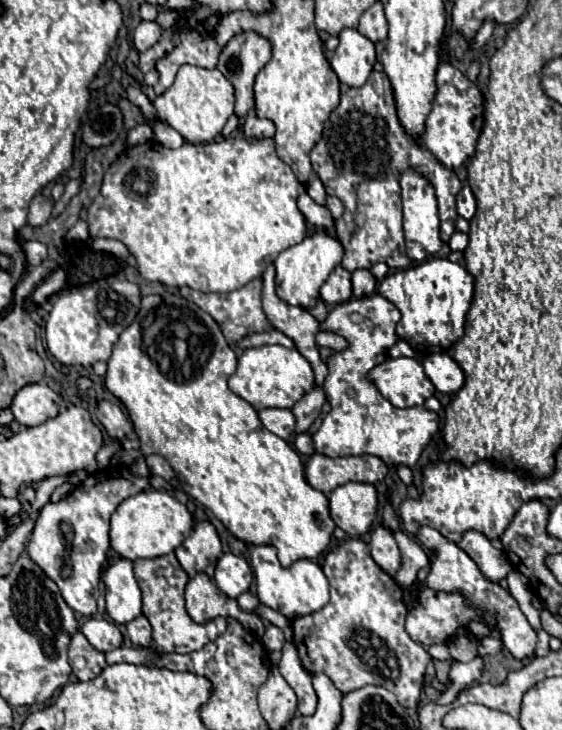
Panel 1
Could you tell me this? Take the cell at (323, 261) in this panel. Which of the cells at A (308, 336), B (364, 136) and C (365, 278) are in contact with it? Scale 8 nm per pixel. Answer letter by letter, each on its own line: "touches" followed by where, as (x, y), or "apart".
A: touches (279, 297)
B: touches (342, 247)
C: apart

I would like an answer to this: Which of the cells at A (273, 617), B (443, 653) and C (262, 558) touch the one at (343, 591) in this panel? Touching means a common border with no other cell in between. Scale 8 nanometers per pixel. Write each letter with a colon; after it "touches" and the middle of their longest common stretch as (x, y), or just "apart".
A: touches (292, 630)
B: touches (429, 653)
C: touches (329, 595)

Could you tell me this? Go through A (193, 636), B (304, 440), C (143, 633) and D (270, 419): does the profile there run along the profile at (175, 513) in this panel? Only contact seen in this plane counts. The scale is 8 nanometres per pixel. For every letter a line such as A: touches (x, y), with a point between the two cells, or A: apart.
A: touches (152, 557)
B: apart
C: apart
D: apart

